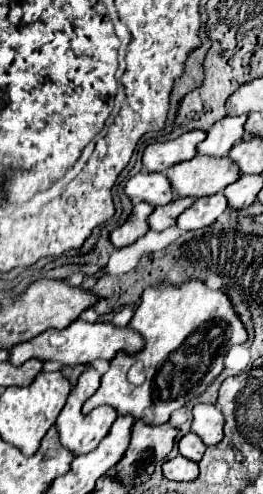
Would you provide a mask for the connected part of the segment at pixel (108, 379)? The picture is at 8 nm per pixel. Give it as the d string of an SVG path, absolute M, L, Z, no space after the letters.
M189 281L181 287L163 283L159 287L145 289L129 327L141 333L145 347L137 353L119 351L109 361L109 371L103 375L97 393L83 405L83 415L91 413L95 407L111 405L119 415L131 415L133 419L141 419L151 425L167 423L175 409L197 399L207 389L207 385L213 383L213 379L223 369L223 353L231 345L247 341L247 331L235 315L227 295L223 291L211 291L203 281Z

